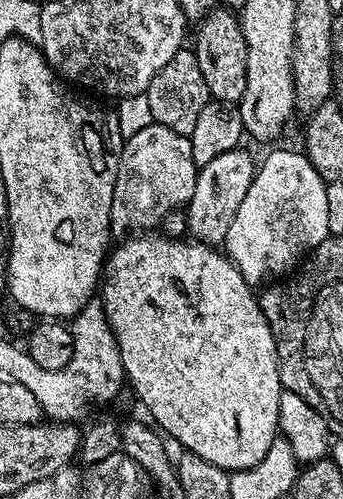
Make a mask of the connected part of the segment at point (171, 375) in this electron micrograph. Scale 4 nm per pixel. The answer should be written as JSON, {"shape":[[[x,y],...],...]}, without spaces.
{"shape":[[[146,231],[141,235],[130,235],[121,243],[115,244],[112,252],[104,262],[104,276],[100,281],[100,296],[103,307],[106,308],[107,321],[114,333],[116,343],[120,347],[120,359],[125,380],[134,388],[136,396],[142,400],[144,408],[150,412],[149,420],[167,438],[175,437],[182,444],[181,448],[188,453],[200,455],[208,463],[227,471],[247,469],[264,455],[268,455],[268,447],[279,436],[278,412],[280,411],[280,397],[283,392],[282,380],[278,374],[278,352],[272,331],[268,327],[268,319],[264,315],[259,298],[255,290],[240,275],[233,261],[225,252],[219,251],[215,246],[204,245],[201,241],[193,239],[171,240],[154,231]]]}

